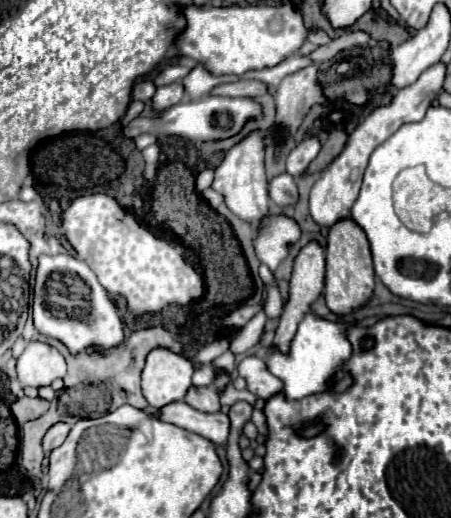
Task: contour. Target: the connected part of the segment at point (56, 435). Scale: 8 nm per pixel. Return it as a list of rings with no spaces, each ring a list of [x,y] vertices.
[[[56,422],[56,424],[52,424],[52,426],[46,430],[44,438],[42,438],[42,448],[44,448],[44,452],[50,454],[54,448],[58,448],[58,446],[64,442],[64,438],[68,436],[70,428],[72,428],[72,426],[66,424],[66,422]]]

